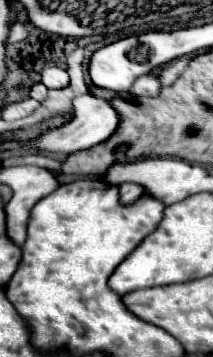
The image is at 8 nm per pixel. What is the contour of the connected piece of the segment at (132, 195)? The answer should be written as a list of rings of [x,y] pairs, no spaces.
[[[121,184],[119,186],[119,200],[121,204],[135,204],[139,196],[145,194],[145,188],[139,184]]]

